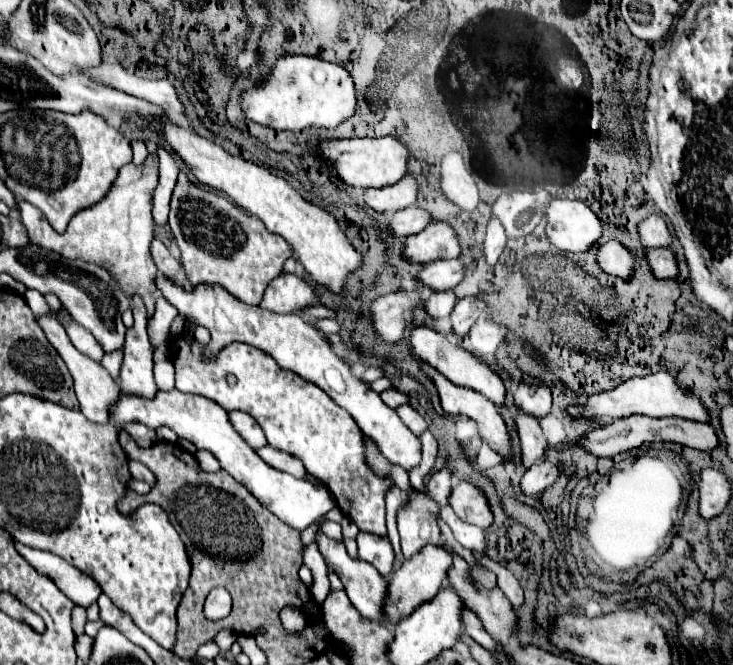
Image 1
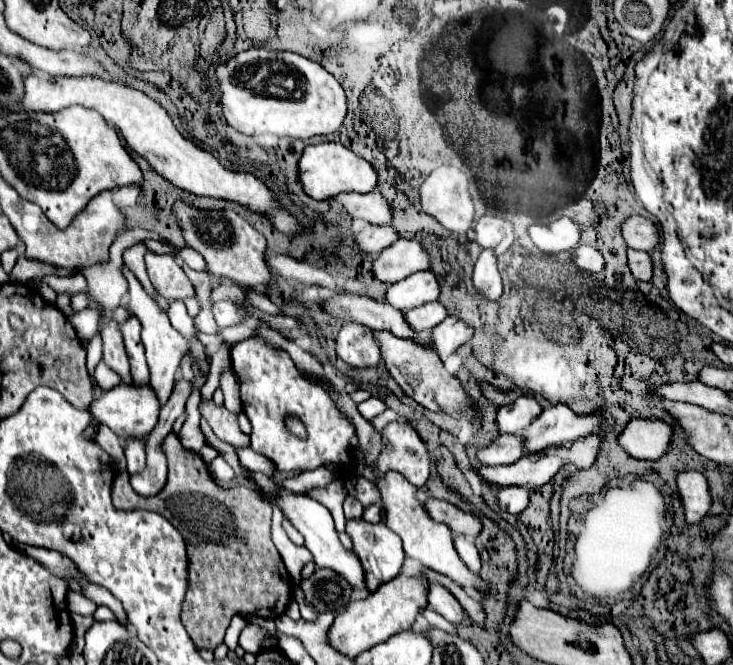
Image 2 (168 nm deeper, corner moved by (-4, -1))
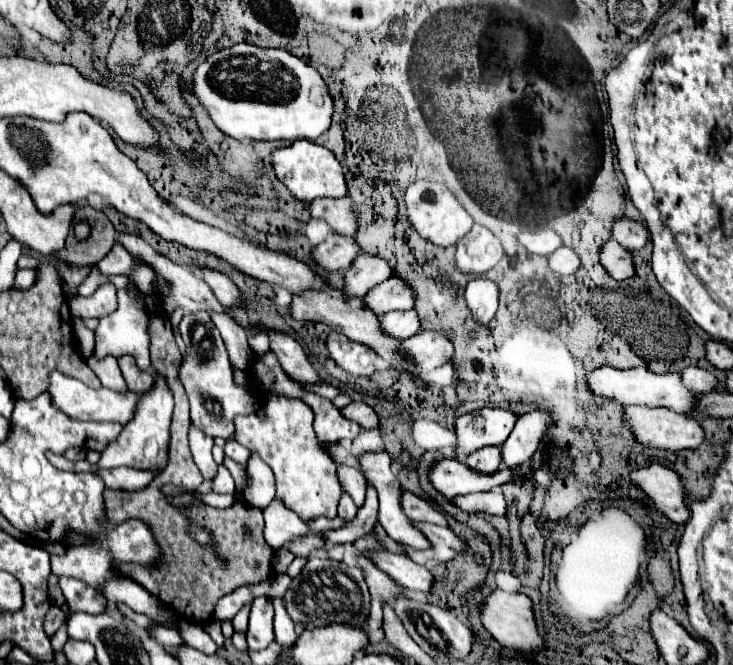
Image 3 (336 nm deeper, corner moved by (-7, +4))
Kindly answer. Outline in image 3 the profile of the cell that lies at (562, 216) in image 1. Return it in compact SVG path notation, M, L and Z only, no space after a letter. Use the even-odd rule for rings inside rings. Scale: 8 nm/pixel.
M536 228L536 230L530 230L530 232L522 232L518 236L518 242L530 252L530 254L552 254L556 248L562 246L562 240L560 236L550 230L550 228Z

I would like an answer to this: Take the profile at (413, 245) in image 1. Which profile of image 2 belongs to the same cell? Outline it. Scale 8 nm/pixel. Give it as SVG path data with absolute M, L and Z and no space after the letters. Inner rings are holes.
M399 239L379 253L373 273L383 283L397 283L407 275L431 267L429 251L417 239Z

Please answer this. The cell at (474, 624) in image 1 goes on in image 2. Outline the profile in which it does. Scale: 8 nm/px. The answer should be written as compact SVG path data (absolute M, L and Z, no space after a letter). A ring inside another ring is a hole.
M431 583L427 599L429 605L447 621L451 621L453 625L463 625L465 609L459 605L459 601L453 597L453 593L447 587L443 587L441 583Z

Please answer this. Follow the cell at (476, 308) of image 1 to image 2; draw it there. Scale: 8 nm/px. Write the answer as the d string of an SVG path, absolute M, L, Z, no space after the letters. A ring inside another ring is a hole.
M449 315L445 321L441 321L433 331L431 331L431 341L433 349L441 359L451 355L457 347L461 347L465 341L473 337L475 329L461 321L457 315Z

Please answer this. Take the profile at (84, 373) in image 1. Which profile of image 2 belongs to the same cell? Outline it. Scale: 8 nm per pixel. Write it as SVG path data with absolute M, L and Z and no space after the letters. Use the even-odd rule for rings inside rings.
M100 423L95 440L101 445L102 449L105 449L105 451L115 459L118 466L118 472L127 472L126 460L119 437L117 437L117 435L115 435L106 425Z

